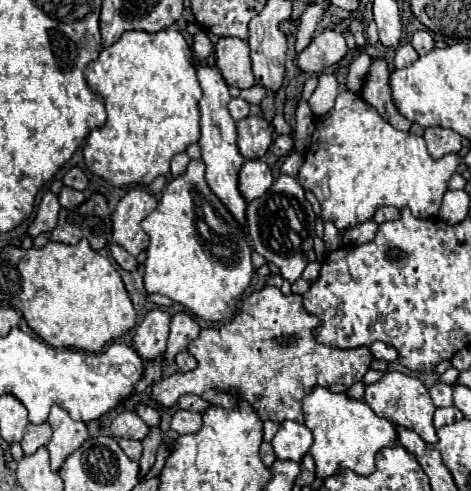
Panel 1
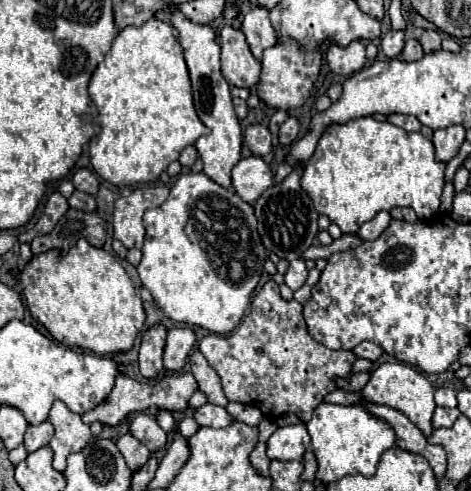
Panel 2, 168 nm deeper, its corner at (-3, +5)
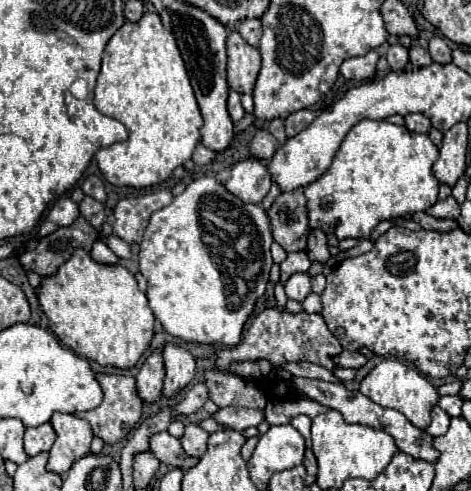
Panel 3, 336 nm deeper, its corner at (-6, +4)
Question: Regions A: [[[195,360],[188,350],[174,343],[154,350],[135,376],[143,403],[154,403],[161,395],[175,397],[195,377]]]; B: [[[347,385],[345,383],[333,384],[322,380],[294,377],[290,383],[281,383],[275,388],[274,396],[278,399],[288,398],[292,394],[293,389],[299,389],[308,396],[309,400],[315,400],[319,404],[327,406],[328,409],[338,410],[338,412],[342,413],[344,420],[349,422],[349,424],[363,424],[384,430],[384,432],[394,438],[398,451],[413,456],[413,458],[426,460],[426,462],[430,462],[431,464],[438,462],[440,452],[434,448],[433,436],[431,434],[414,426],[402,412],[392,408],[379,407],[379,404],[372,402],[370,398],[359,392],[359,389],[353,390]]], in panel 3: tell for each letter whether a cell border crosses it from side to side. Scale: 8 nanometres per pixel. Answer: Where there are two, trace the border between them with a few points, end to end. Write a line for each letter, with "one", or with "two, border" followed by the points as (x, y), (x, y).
A: two, border (163, 349), (164, 372), (163, 394)
B: one

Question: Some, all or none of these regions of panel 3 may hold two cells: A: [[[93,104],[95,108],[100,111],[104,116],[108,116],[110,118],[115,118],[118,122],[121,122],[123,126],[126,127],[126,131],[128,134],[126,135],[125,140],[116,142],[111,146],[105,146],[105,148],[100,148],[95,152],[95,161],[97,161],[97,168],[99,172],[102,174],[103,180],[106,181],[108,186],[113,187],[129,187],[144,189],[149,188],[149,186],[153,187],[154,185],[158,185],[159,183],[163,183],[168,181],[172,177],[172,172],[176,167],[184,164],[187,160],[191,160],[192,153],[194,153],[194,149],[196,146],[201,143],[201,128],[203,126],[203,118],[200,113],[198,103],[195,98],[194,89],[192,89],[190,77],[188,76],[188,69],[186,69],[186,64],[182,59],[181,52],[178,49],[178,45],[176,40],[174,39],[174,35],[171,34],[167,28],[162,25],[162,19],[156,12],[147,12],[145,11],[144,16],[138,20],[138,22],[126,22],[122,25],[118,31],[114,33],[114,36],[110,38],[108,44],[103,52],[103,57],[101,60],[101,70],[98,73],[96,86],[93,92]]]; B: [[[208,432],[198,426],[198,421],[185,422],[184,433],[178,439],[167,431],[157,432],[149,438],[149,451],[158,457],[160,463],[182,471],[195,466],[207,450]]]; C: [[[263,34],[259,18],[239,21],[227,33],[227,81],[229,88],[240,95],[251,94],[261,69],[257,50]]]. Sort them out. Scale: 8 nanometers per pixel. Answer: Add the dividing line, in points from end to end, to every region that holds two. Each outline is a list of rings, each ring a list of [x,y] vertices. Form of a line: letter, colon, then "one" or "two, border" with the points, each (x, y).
A: one
B: two, border (180, 439), (179, 442), (182, 450), (188, 456), (198, 458)
C: two, border (235, 26), (236, 30), (251, 45), (257, 48)

